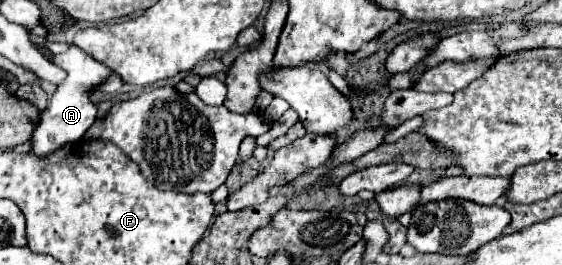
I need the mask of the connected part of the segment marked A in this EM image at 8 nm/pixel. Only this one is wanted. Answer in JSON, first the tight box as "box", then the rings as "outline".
{"box":[32,45,112,155],"outline":[[[72,45],[68,51],[58,53],[52,57],[52,61],[62,67],[68,77],[58,85],[56,93],[52,95],[48,107],[42,111],[40,123],[32,135],[32,151],[36,155],[48,155],[56,149],[60,149],[66,143],[76,143],[84,137],[84,133],[92,127],[92,123],[98,119],[98,105],[92,101],[92,91],[102,85],[112,71],[106,69],[102,63],[98,63],[94,57]]]}

